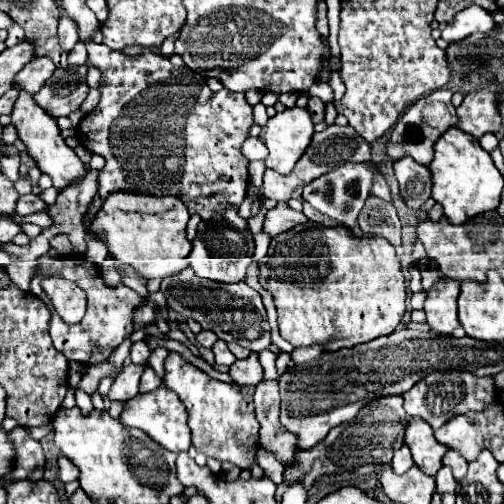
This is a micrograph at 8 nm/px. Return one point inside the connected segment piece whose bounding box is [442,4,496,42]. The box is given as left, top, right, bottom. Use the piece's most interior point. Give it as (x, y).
(472, 19)

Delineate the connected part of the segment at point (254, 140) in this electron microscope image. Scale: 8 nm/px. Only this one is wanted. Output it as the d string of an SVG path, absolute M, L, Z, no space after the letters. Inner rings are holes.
M250 136L250 138L242 144L242 154L246 154L248 160L266 160L268 148L264 146L264 142L262 142L258 136Z

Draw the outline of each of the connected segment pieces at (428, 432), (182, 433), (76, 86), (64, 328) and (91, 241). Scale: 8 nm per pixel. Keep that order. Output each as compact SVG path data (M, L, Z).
M410 418L406 428L406 444L412 450L412 458L424 474L434 476L442 468L442 456L448 452L444 444L438 444L434 430L422 418Z
M160 386L148 394L138 394L132 400L126 400L124 410L120 414L120 420L124 422L124 426L134 426L144 430L152 440L156 440L170 452L182 452L190 448L190 430L188 430L186 418L188 414L184 410L184 404L166 386Z
M86 64L56 68L52 78L48 78L48 82L36 94L36 102L40 102L40 106L44 106L44 110L48 110L48 114L52 114L54 118L72 114L88 96L90 88L86 84L86 74Z
M90 274L86 276L86 282L78 282L80 288L88 294L88 310L86 316L78 324L66 324L55 311L51 300L45 295L39 276L34 276L32 280L32 294L40 298L51 311L50 336L54 346L68 358L76 360L82 364L98 364L110 358L110 354L116 350L116 346L134 330L132 328L132 312L136 306L140 306L146 298L138 296L134 290L128 286L116 286L110 288L104 284L100 274Z
M86 238L88 242L88 250L86 250L86 260L92 264L102 264L108 256L108 250L104 246L104 242L96 240L96 238Z

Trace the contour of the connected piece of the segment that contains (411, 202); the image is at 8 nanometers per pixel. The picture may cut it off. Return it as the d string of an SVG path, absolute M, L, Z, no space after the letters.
M404 156L394 162L400 194L410 208L420 208L432 192L432 174L428 166L418 164L414 158Z

